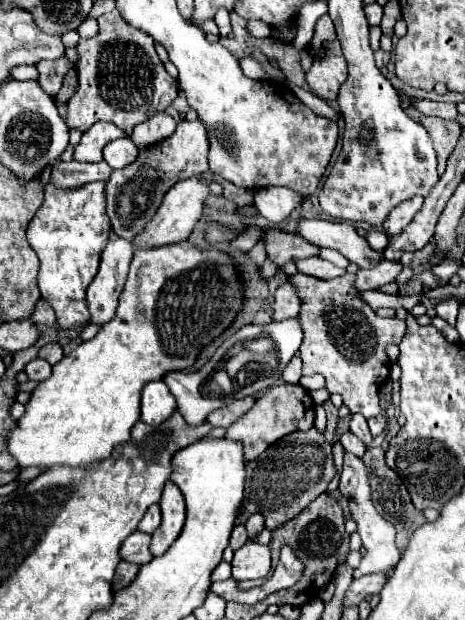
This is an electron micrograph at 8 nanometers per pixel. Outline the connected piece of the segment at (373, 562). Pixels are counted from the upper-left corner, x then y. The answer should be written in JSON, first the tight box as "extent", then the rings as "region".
{"extent":[339,452,401,578],"region":[[[345,452],[343,458],[343,472],[341,472],[341,482],[339,482],[339,492],[343,498],[349,500],[349,508],[351,508],[351,516],[357,522],[357,530],[363,538],[363,548],[365,548],[365,556],[359,564],[359,570],[355,574],[355,578],[365,576],[365,574],[373,574],[373,572],[389,572],[391,568],[397,566],[401,554],[395,546],[395,526],[391,522],[387,522],[385,518],[381,518],[373,504],[371,504],[371,492],[369,492],[369,480],[367,480],[367,470],[361,462],[361,458],[357,458],[355,454]]]}

